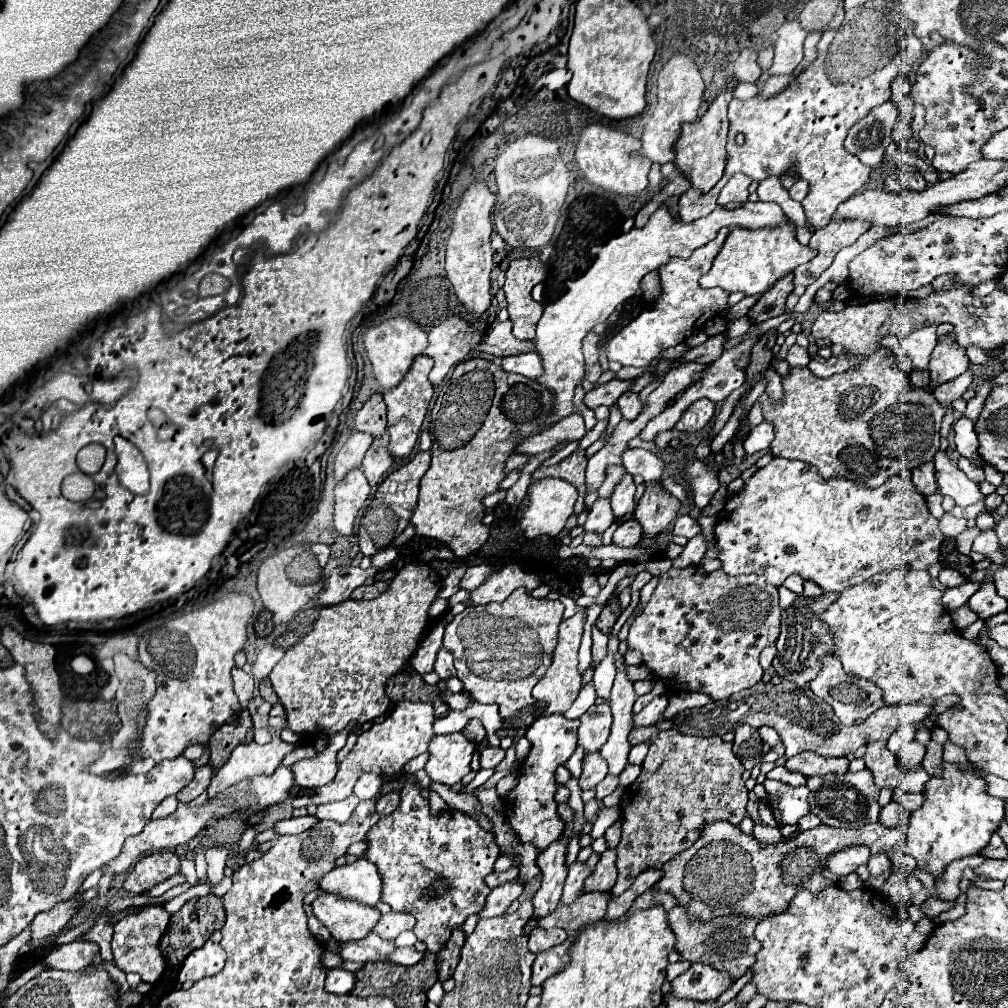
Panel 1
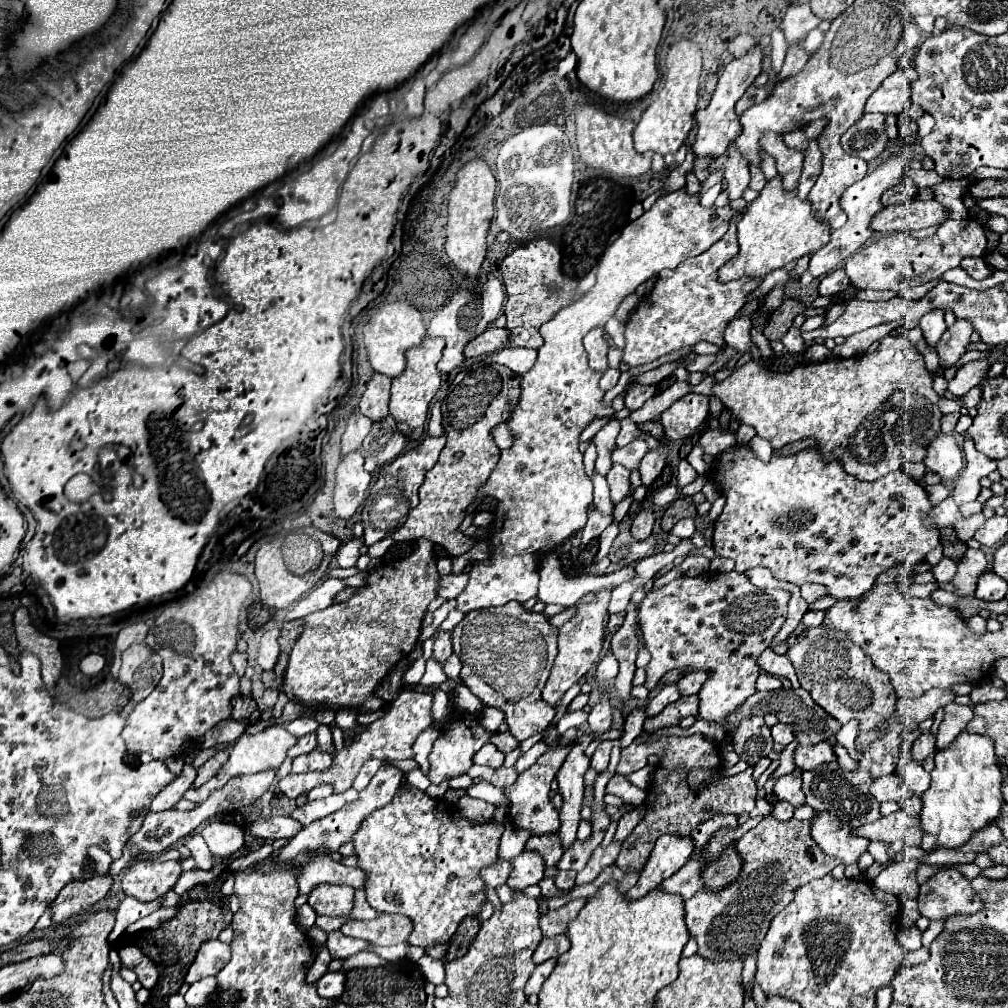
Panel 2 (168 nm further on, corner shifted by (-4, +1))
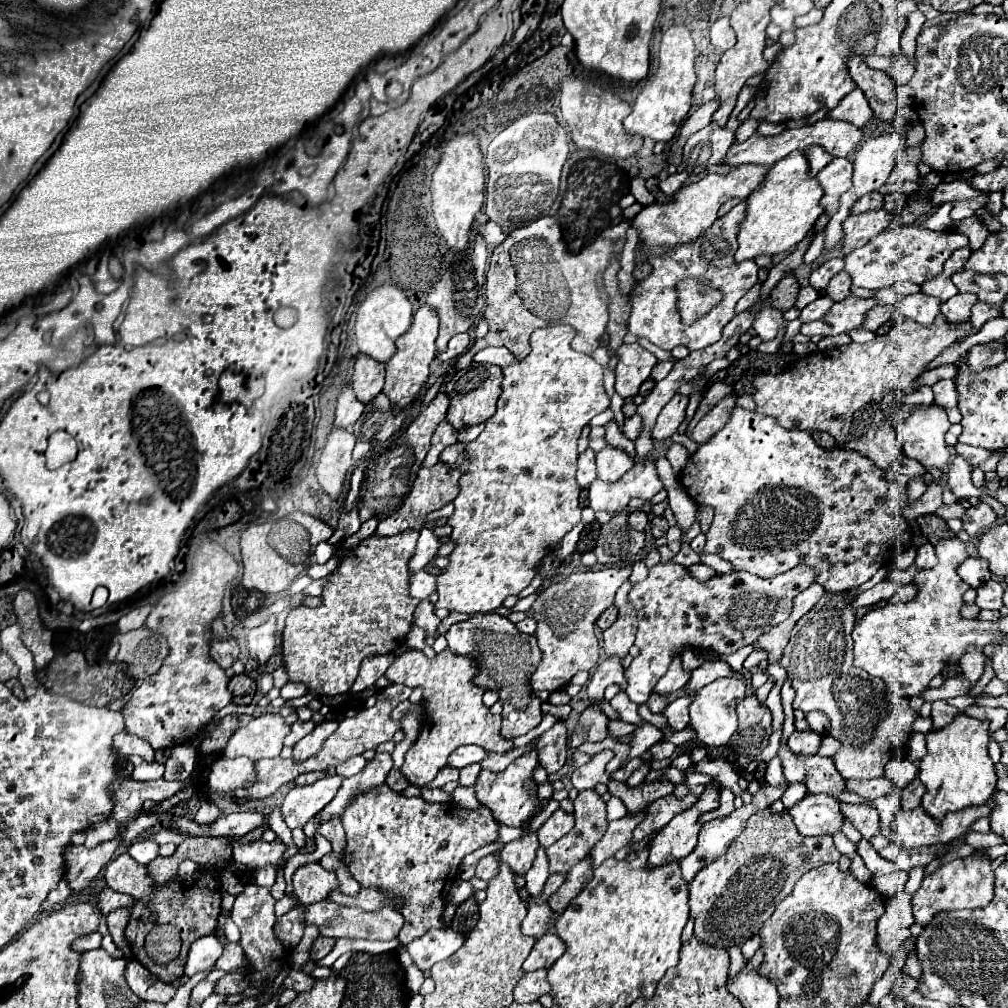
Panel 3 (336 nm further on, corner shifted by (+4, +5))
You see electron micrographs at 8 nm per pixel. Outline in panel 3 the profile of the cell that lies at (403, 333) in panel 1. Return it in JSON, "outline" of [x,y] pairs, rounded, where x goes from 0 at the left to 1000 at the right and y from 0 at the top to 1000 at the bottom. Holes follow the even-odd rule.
{"outline":[[[378,283],[364,291],[352,316],[352,336],[358,350],[370,354],[376,360],[384,360],[392,352],[392,336],[398,334],[410,320],[410,305],[402,291],[390,283]]]}

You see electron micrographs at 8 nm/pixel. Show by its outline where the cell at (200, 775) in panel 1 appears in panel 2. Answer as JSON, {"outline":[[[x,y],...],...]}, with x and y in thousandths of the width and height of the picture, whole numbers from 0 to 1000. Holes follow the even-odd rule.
{"outline":[[[219,743],[219,745],[215,745],[197,765],[195,765],[195,773],[193,773],[193,777],[191,777],[191,781],[199,781],[201,777],[205,777],[215,765],[217,765],[217,761],[223,757],[227,753],[227,743]]]}

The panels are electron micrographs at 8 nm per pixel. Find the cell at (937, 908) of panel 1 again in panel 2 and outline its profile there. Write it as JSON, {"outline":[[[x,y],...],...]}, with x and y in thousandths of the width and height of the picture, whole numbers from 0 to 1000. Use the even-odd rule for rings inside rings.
{"outline":[[[947,862],[943,864],[934,864],[930,868],[926,868],[924,872],[920,872],[914,882],[912,882],[912,906],[920,912],[939,912],[943,908],[949,908],[949,906],[969,906],[969,904],[975,904],[975,896],[973,896],[973,890],[965,884],[963,876]]]}

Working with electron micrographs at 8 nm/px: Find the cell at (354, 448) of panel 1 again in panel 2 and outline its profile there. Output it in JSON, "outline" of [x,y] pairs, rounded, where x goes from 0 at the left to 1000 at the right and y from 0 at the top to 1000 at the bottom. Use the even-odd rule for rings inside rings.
{"outline":[[[350,410],[344,416],[344,424],[342,424],[342,430],[338,436],[338,449],[344,451],[348,447],[354,447],[362,436],[362,432],[366,430],[366,426],[368,426],[368,416],[364,416],[358,410]]]}

